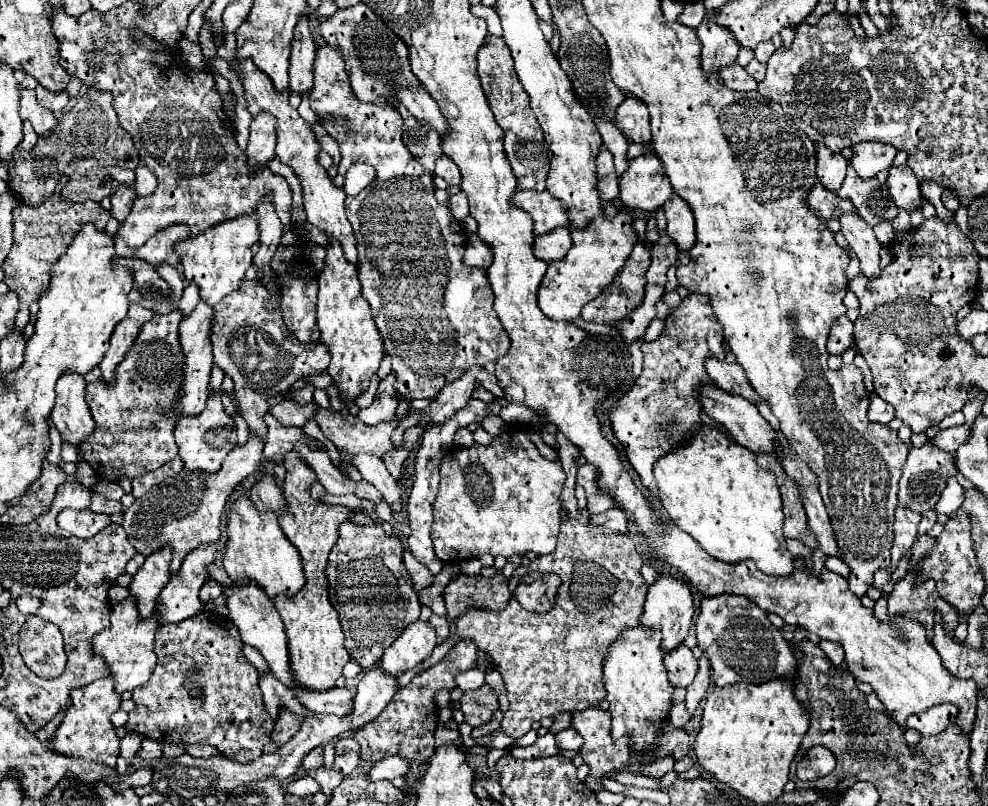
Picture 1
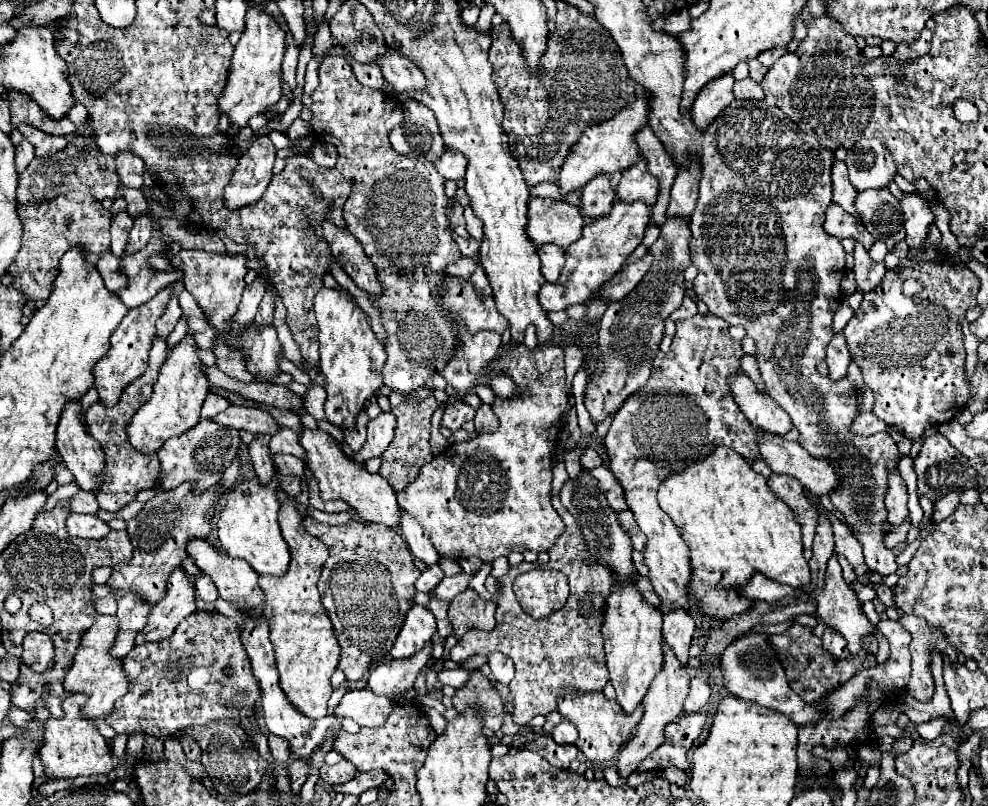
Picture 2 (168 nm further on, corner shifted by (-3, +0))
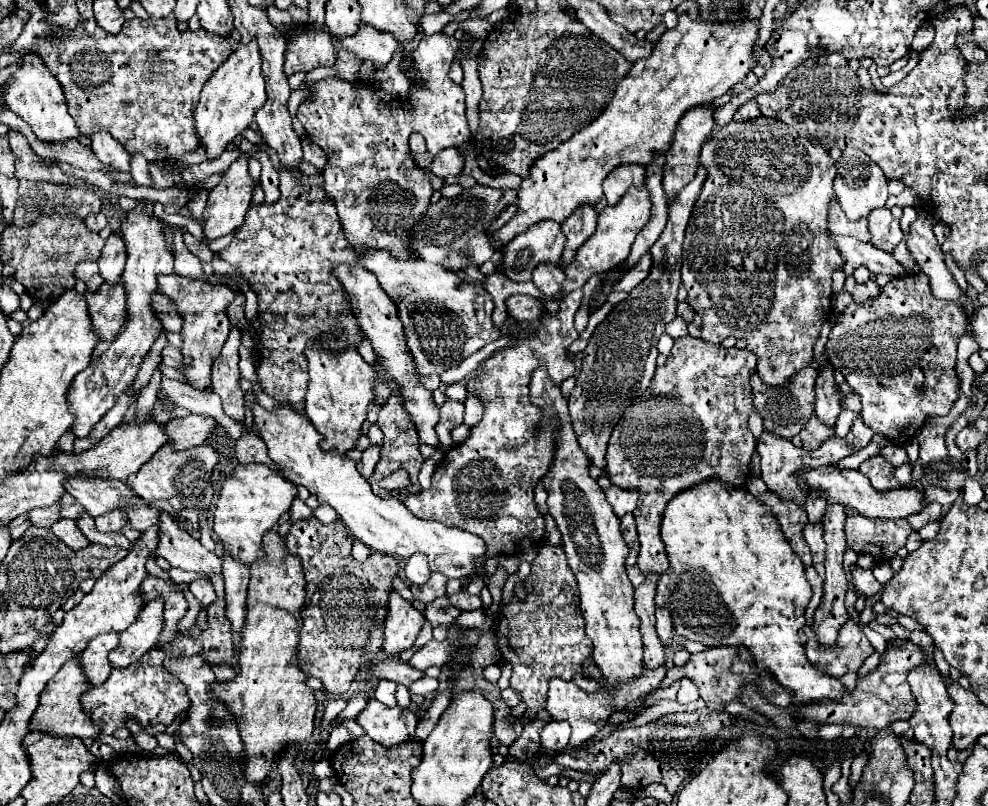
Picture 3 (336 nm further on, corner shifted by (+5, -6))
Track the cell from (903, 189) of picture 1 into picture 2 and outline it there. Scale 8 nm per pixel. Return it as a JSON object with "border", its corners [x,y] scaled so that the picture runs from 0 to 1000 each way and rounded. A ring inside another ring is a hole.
{"border":[[[915,238],[913,241],[913,266],[915,266],[915,283],[917,283],[917,300],[921,308],[933,308],[933,300],[939,290],[939,280],[945,273],[945,266],[933,241]]]}

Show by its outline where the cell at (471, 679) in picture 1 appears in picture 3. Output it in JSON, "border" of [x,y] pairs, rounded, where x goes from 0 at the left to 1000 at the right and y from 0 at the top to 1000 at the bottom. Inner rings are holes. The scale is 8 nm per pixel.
{"border":[[[427,839],[417,851],[413,851],[413,859],[417,864],[429,864],[431,859],[439,859],[439,856],[443,856],[443,844],[441,841],[433,841],[433,839]]]}

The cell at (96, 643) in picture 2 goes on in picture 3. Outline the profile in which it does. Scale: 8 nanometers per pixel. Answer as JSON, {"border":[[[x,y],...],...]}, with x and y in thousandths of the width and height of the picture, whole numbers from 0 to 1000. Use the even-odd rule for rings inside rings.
{"border":[[[69,819],[55,841],[49,844],[49,851],[40,861],[40,873],[30,891],[30,908],[45,908],[51,913],[75,913],[75,916],[95,916],[101,913],[101,903],[93,898],[91,888],[81,878],[81,861],[91,856],[93,851],[87,846],[87,839],[81,836],[81,824],[77,819]]]}

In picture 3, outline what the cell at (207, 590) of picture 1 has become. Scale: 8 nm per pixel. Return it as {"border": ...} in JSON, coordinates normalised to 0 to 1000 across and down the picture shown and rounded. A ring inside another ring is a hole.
{"border":[[[196,720],[192,725],[192,734],[206,752],[211,752],[211,749],[215,749],[215,744],[219,744],[219,737],[217,737],[217,730],[215,730],[213,720]]]}

